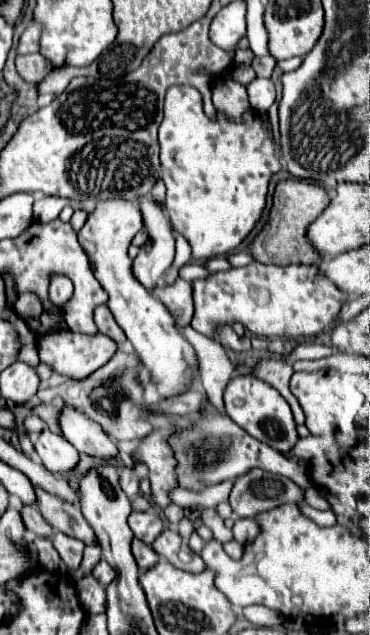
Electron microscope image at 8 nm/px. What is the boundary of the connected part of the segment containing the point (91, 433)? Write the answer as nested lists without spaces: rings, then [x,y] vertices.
[[[63,407],[59,425],[61,425],[63,437],[69,443],[73,443],[73,447],[79,453],[99,457],[99,459],[115,459],[117,457],[119,451],[117,451],[115,443],[109,439],[109,435],[105,435],[105,431],[101,431],[101,427],[95,421],[91,421],[77,409]]]

